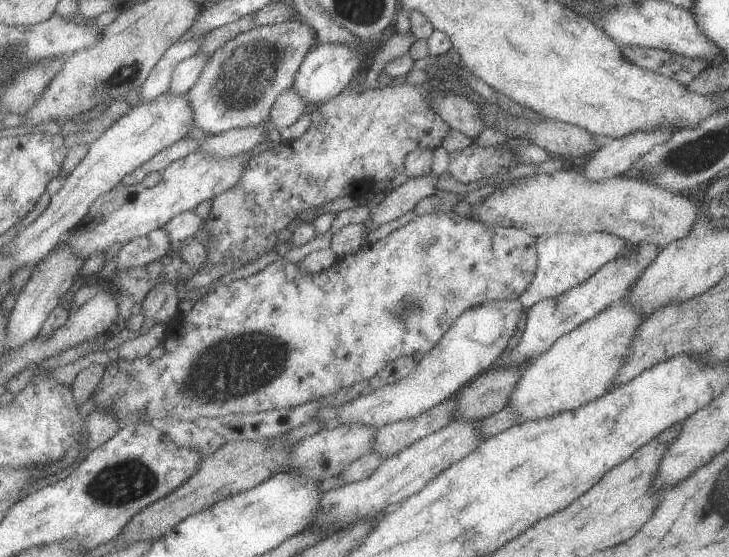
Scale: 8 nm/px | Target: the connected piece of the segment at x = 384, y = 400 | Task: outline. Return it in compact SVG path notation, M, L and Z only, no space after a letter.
M515 299L488 302L469 309L456 320L444 339L431 352L423 355L417 368L409 376L399 382L386 384L383 388L343 406L325 406L321 408L318 420L321 420L323 428L359 422L379 429L434 409L493 366L495 358L501 356L501 352L505 350L509 336L515 332L521 305Z

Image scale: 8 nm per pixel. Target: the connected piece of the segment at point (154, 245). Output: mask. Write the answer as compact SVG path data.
M165 226L126 243L116 256L116 268L129 270L157 262L172 251L173 242Z

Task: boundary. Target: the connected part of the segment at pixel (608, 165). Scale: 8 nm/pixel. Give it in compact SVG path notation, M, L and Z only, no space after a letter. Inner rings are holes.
M675 130L637 131L607 140L599 152L587 159L583 174L587 180L603 180L619 174L624 175L639 156L649 152L653 146L663 144L674 132Z

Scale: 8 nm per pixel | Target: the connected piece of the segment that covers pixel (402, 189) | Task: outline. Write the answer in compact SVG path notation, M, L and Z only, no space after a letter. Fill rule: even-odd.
M431 172L429 176L417 176L405 181L394 191L390 191L376 205L374 205L371 220L379 226L389 224L391 220L397 220L405 216L407 212L413 210L421 200L435 196L437 189L437 180L439 175Z

